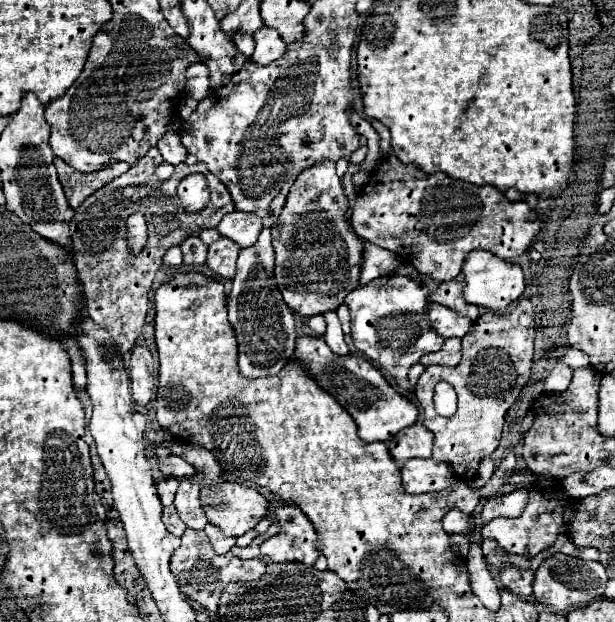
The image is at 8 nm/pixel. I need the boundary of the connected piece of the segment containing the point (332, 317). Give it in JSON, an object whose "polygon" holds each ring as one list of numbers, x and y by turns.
{"polygon":[[326,311,324,313,324,319,326,319,326,333,324,333,324,341,328,343,328,347,338,353,338,355,346,355,350,353,346,341,344,341,344,333,342,333,342,327,340,327,340,319,336,315,336,311]]}

